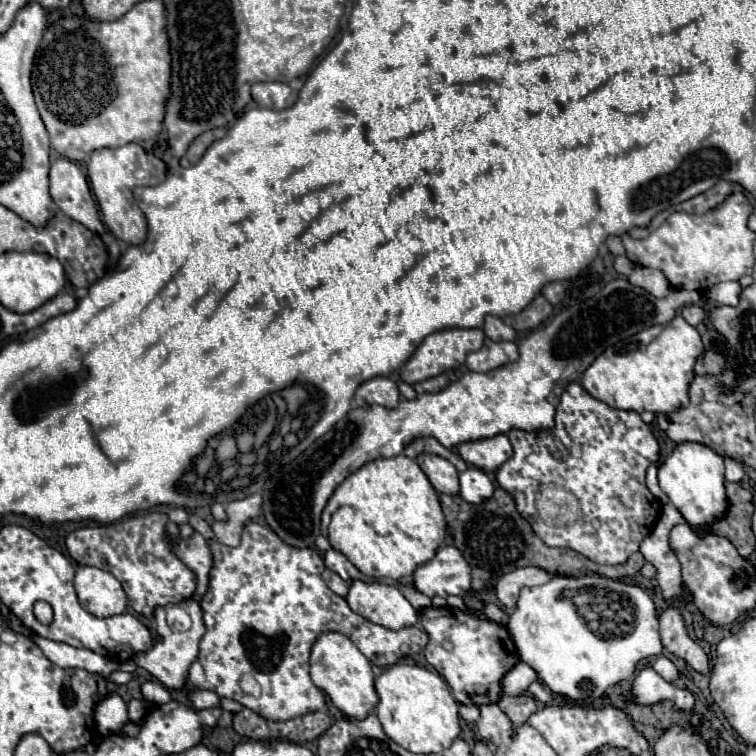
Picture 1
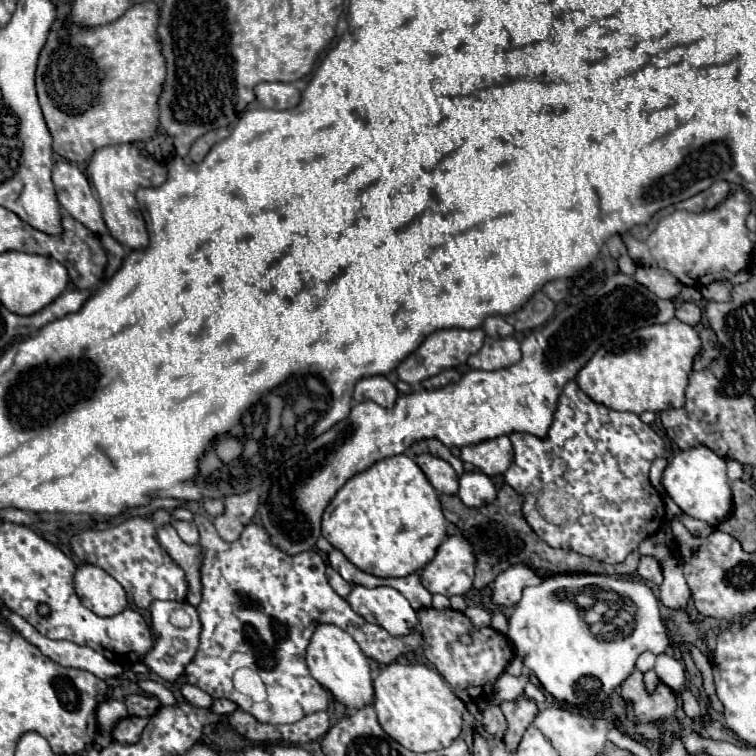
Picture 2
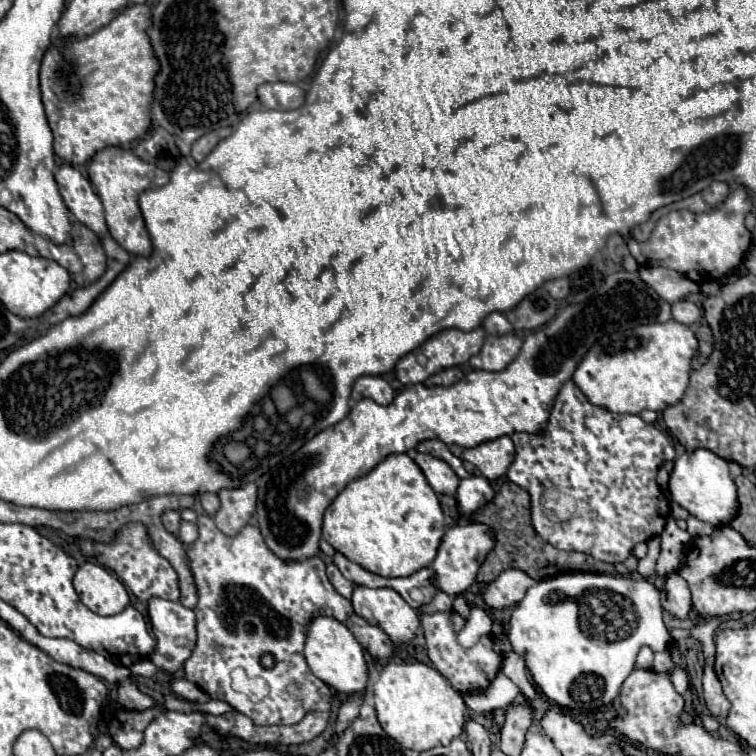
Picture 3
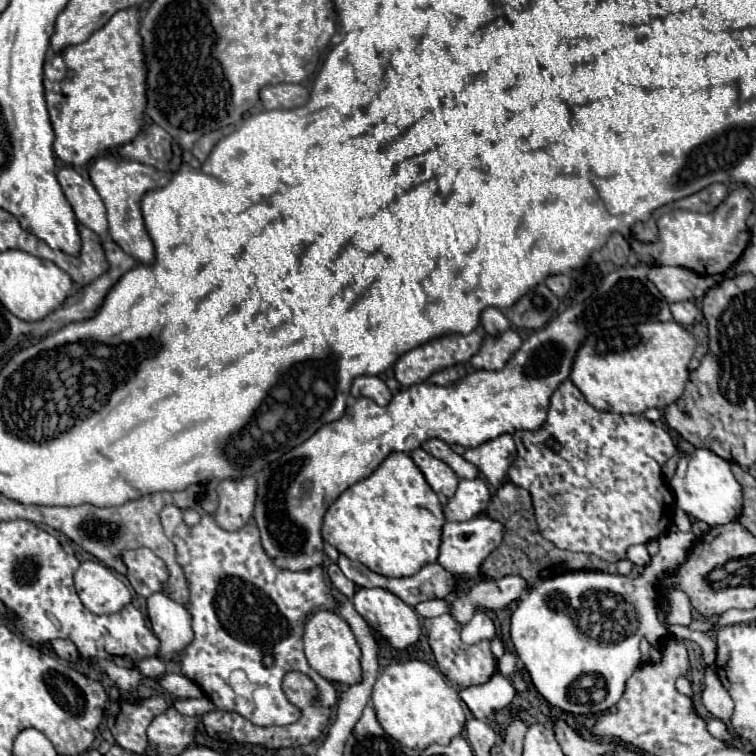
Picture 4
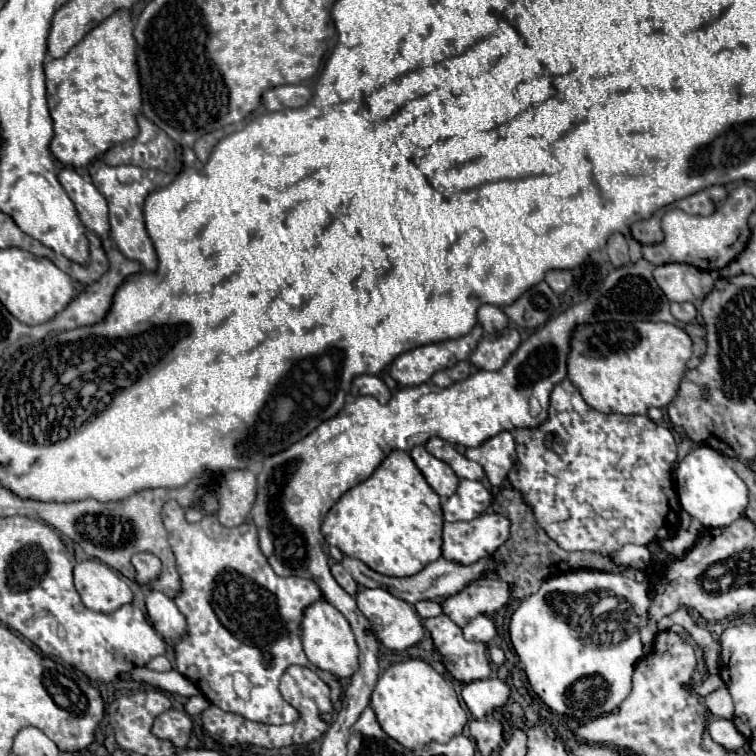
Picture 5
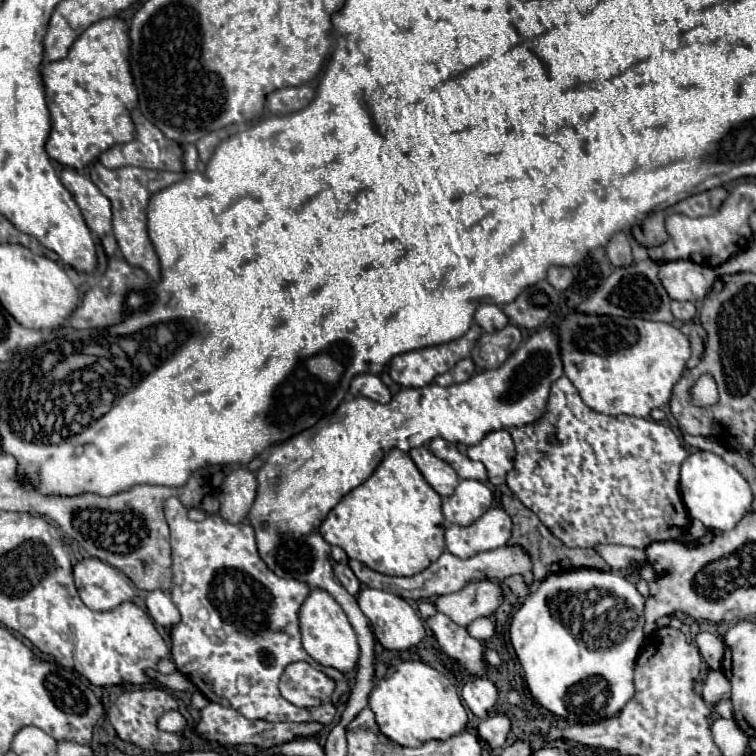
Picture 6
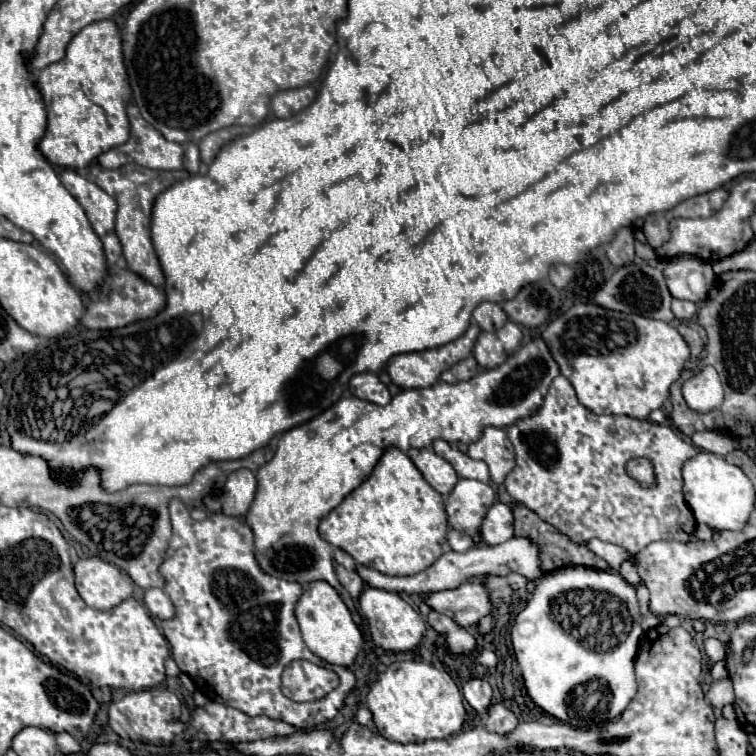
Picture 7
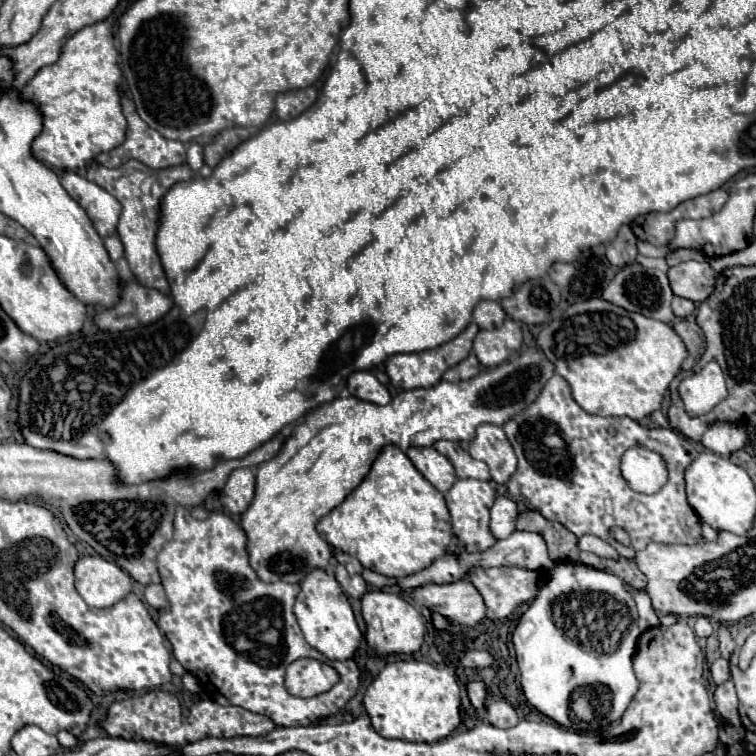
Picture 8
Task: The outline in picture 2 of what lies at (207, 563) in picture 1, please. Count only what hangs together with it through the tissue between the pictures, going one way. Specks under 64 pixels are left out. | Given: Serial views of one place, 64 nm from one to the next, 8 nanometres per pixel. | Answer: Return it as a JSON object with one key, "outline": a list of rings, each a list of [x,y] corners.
{"outline":[[[162,526],[158,528],[158,542],[166,550],[166,554],[184,570],[186,582],[188,582],[188,594],[186,602],[192,606],[198,606],[202,596],[202,584],[200,584],[200,546],[188,546],[180,540],[180,536],[174,536],[176,530]]]}

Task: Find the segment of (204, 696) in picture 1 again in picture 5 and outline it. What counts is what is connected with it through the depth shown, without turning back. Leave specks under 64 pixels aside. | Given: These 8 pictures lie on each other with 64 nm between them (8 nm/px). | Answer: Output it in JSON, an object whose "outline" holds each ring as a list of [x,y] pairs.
{"outline":[[[138,668],[138,670],[132,670],[130,674],[122,676],[122,678],[146,682],[146,684],[158,686],[160,690],[166,690],[166,692],[172,692],[172,694],[180,694],[180,696],[200,694],[200,690],[188,678],[184,678],[182,674],[178,674],[176,670],[156,672],[156,670],[150,670],[150,668]]]}

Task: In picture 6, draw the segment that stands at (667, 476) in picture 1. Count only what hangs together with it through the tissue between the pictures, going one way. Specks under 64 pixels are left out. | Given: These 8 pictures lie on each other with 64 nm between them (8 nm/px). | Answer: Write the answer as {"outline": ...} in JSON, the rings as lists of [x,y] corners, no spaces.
{"outline":[[[692,452],[680,470],[680,492],[690,518],[700,520],[710,530],[734,530],[752,510],[754,494],[744,476],[712,452]]]}

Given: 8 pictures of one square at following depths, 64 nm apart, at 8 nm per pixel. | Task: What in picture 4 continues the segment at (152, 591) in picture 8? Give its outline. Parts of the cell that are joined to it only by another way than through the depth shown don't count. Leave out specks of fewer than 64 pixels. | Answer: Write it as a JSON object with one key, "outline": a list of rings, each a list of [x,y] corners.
{"outline":[[[158,592],[148,598],[148,618],[154,634],[160,638],[160,658],[176,658],[194,638],[190,628],[190,614],[182,604],[176,604],[166,594]]]}

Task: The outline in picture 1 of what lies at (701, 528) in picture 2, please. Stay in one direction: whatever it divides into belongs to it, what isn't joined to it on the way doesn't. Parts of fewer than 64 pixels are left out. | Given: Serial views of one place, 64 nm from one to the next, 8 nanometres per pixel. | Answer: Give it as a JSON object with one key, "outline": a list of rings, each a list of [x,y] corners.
{"outline":[[[664,504],[656,528],[640,544],[640,552],[644,554],[644,558],[648,562],[652,562],[658,570],[660,590],[662,590],[662,596],[668,604],[672,604],[672,600],[676,600],[684,594],[682,568],[680,568],[676,554],[672,552],[672,548],[668,544],[670,528],[678,522],[686,522],[686,520],[672,504]]]}

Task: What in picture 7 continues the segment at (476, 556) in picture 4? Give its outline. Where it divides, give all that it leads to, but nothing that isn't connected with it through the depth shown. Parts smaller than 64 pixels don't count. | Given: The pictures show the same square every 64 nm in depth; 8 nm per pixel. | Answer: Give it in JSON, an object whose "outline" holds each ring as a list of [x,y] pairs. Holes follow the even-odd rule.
{"outline":[[[504,502],[492,504],[492,508],[488,510],[488,514],[482,522],[482,538],[486,540],[486,544],[494,546],[494,544],[506,542],[512,536],[514,536],[512,506],[504,504]],[[450,530],[450,532],[448,532],[448,544],[450,544],[450,548],[456,550],[456,552],[464,552],[464,550],[470,550],[470,548],[474,546],[472,538],[462,536],[462,532],[458,532],[458,530]]]}

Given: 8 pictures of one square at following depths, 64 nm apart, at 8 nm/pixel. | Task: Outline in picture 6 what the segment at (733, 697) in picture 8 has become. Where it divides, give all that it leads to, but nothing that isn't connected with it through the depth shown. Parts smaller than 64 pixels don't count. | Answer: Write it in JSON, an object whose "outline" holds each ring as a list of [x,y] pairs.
{"outline":[[[710,672],[704,688],[702,688],[702,698],[714,706],[714,702],[720,702],[722,698],[730,698],[730,682],[722,672]]]}

